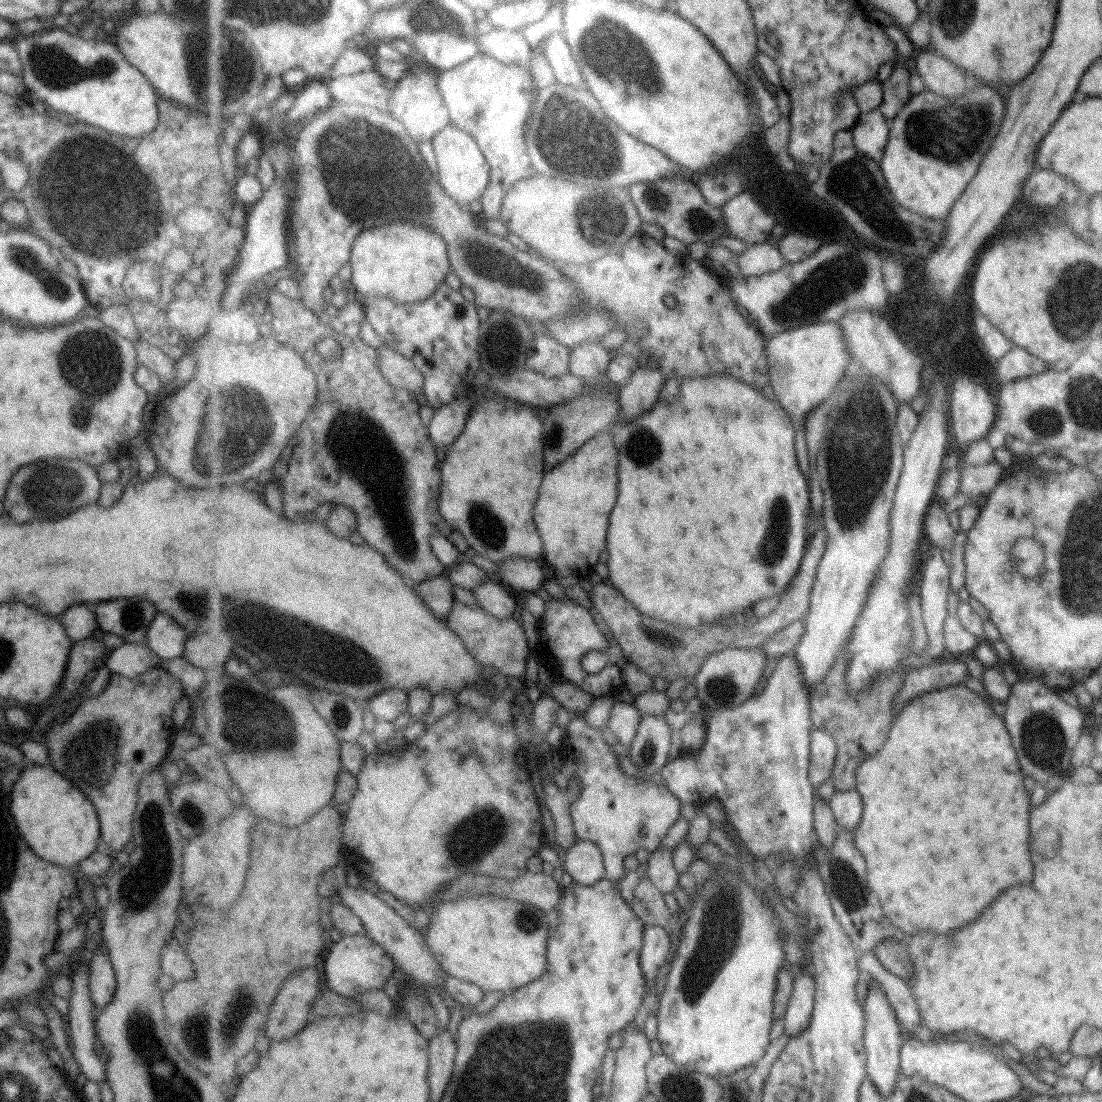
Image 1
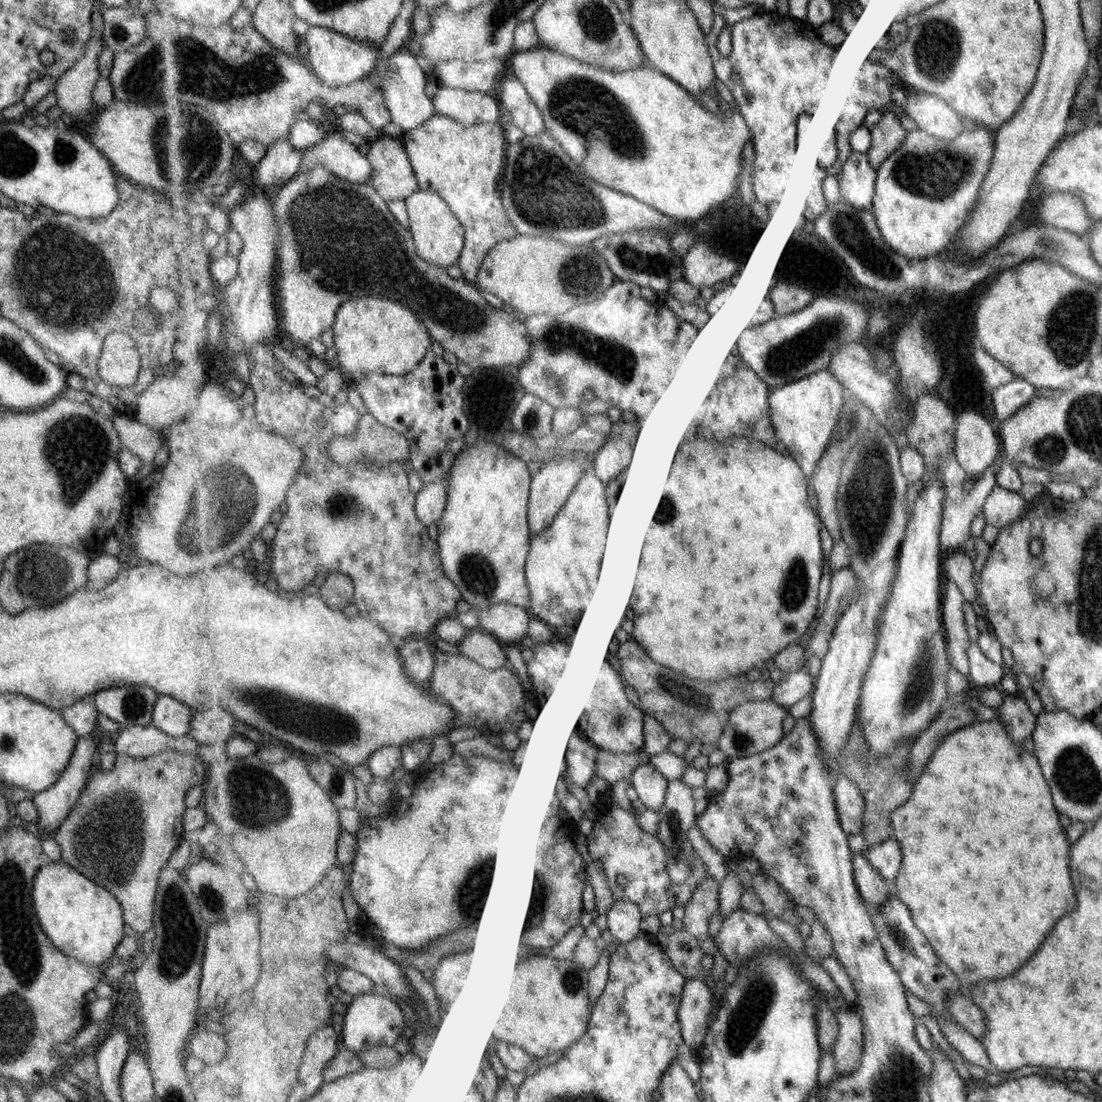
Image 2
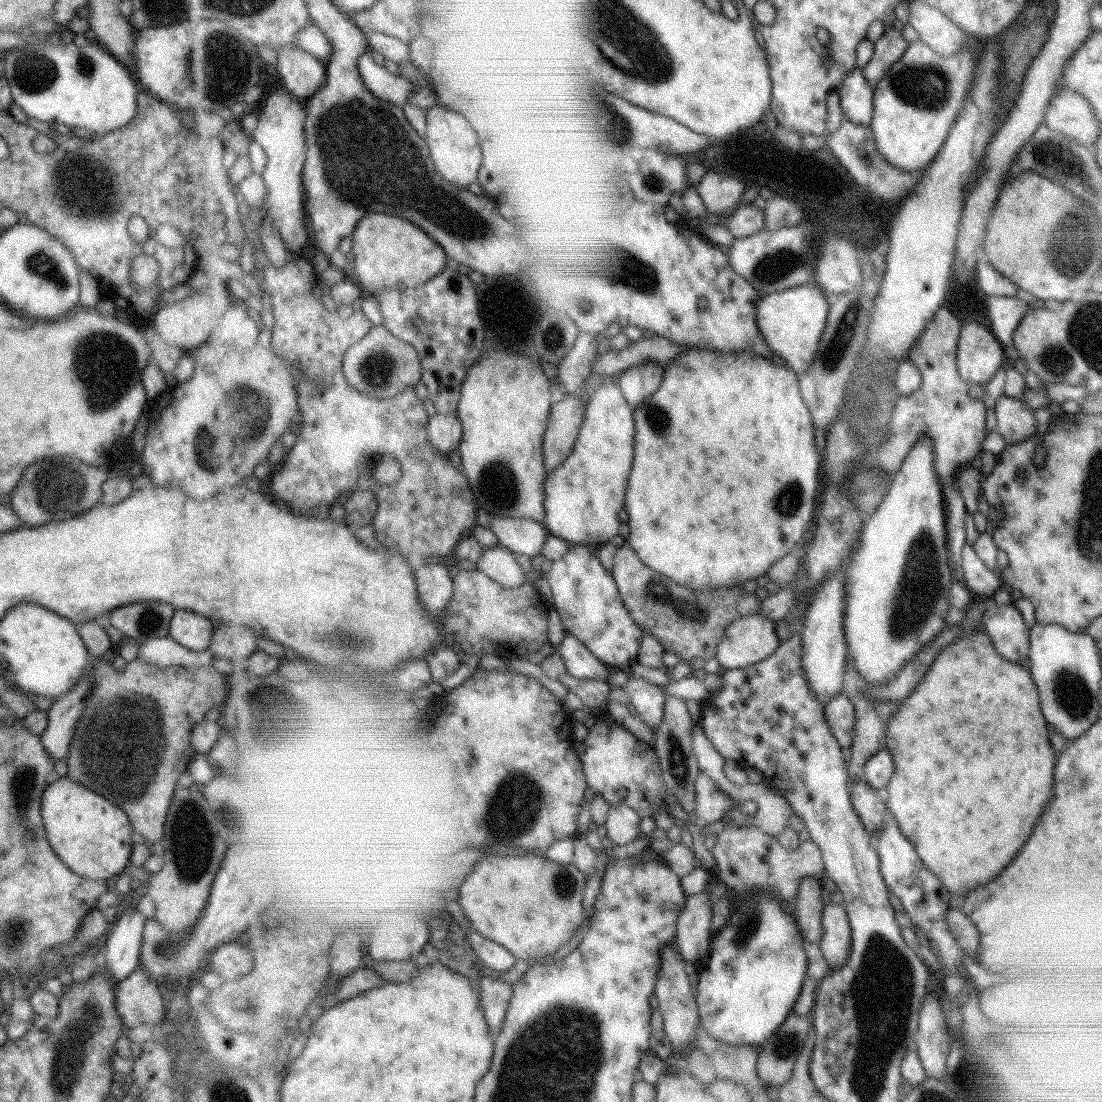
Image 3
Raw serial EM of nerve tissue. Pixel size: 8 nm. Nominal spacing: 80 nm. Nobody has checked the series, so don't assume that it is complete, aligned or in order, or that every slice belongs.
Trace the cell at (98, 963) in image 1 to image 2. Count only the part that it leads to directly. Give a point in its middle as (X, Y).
(137, 1087)

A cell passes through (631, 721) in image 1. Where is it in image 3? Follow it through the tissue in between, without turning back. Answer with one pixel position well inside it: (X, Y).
(651, 702)

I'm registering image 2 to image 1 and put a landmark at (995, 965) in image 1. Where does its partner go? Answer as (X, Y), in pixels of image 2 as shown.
(1055, 1000)

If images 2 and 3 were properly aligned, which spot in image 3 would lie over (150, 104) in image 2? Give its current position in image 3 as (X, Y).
(174, 19)

